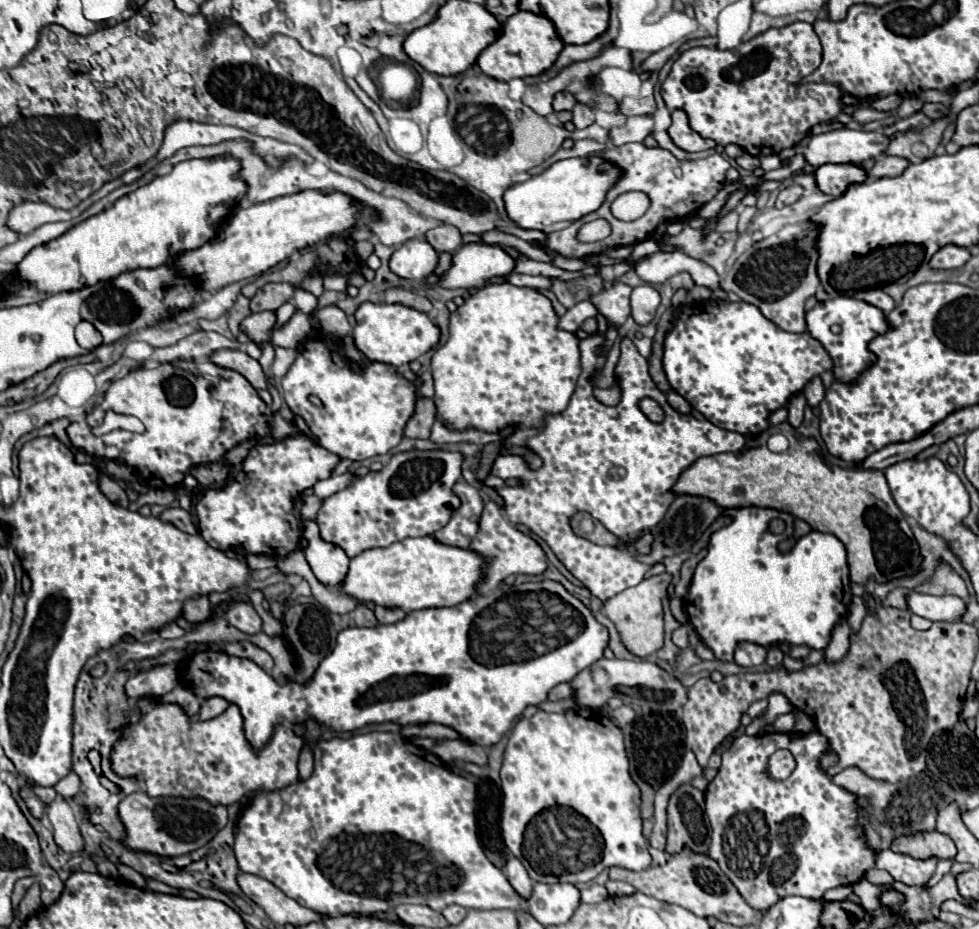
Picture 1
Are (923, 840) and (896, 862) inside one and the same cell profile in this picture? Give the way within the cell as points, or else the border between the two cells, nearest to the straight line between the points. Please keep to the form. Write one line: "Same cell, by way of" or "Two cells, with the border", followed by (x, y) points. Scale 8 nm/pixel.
Two cells, with the border (890, 848), (893, 852), (905, 853), (915, 858), (925, 859), (930, 857), (937, 857), (937, 860)

